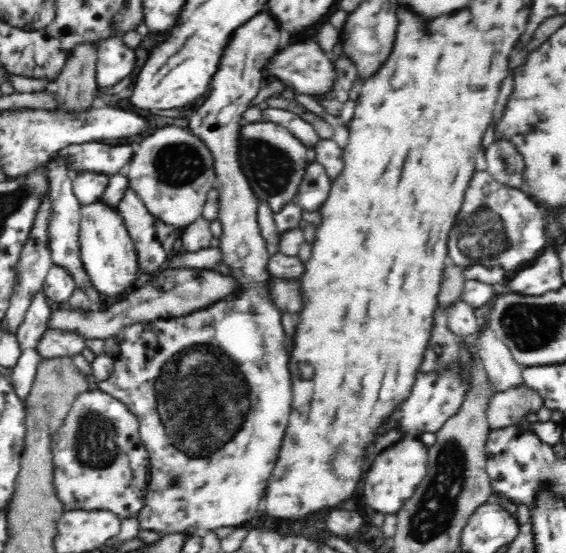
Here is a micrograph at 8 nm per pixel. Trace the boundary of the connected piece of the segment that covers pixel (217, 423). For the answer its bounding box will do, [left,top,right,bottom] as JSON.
[97,16,293,535]

